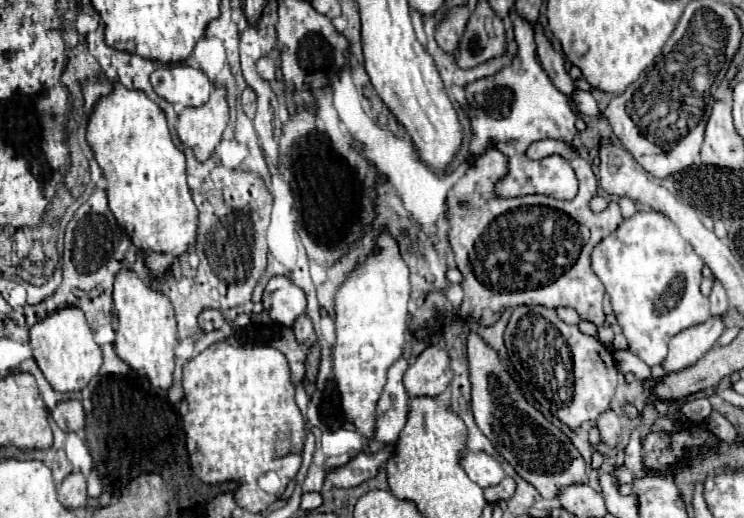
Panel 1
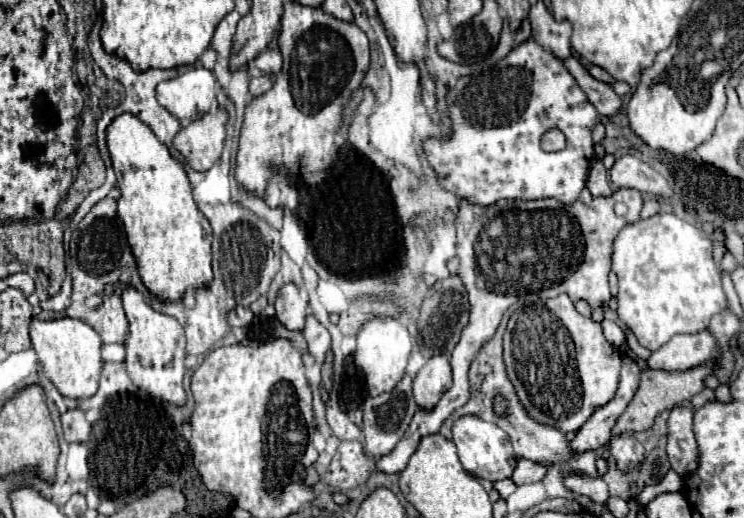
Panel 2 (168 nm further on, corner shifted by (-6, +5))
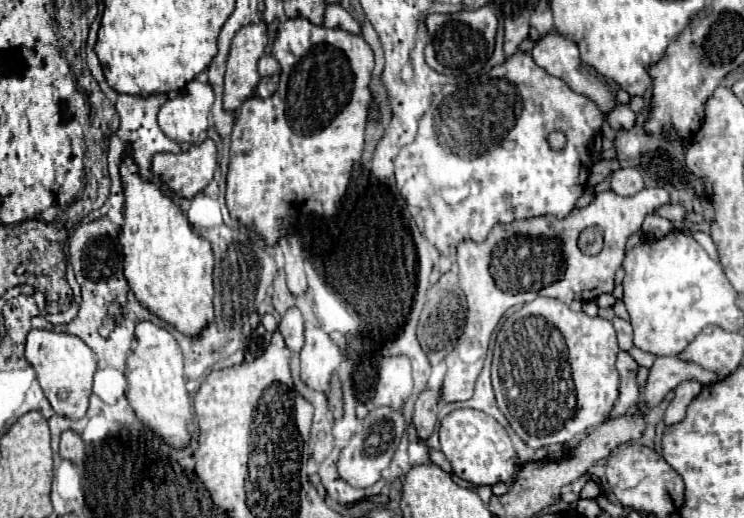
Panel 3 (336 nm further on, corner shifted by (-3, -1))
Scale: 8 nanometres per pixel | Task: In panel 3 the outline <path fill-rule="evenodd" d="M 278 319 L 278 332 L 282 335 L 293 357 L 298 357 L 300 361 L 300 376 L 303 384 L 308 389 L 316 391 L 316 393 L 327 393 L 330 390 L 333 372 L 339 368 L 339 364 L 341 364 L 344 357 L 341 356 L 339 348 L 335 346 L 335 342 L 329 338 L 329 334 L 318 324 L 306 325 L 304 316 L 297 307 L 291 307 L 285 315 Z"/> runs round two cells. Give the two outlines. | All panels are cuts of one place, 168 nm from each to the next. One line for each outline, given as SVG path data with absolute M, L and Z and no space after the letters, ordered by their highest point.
M291 307L285 315L278 318L278 332L282 335L284 342L293 357L298 357L305 344L304 327L306 326L304 316L297 307Z
M318 324L304 327L305 344L298 356L303 384L316 393L330 390L333 372L339 368L341 356L335 342Z

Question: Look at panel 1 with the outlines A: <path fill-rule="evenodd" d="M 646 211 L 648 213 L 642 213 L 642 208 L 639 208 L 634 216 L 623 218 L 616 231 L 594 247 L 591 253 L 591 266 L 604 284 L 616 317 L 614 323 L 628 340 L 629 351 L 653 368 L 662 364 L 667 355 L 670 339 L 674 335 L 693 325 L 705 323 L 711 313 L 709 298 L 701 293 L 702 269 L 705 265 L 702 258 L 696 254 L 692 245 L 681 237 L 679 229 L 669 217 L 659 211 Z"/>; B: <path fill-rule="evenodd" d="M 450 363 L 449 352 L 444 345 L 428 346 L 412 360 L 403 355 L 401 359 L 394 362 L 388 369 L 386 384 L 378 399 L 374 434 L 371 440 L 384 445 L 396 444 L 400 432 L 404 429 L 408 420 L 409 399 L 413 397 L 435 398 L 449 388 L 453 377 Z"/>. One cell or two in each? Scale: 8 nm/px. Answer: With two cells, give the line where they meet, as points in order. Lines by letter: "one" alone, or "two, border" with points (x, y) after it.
A: one
B: two, border (410, 360), (402, 375), (402, 384), (407, 394), (411, 397)

